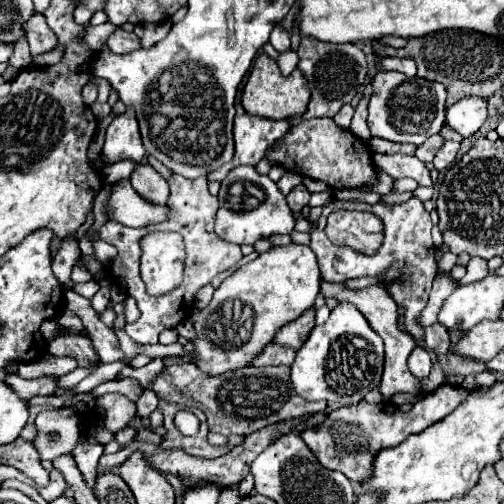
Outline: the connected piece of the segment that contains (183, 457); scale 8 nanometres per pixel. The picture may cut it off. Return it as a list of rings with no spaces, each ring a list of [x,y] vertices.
[[[288,420],[288,422],[280,422],[280,424],[276,424],[276,426],[272,424],[272,426],[268,426],[268,428],[262,428],[262,430],[258,430],[258,432],[254,432],[254,434],[250,434],[250,436],[246,436],[244,442],[242,442],[240,446],[234,446],[228,454],[218,456],[218,458],[212,458],[212,460],[188,456],[186,452],[180,452],[180,450],[162,450],[162,448],[158,448],[158,444],[156,444],[154,440],[138,442],[134,448],[144,450],[146,456],[152,460],[152,464],[156,464],[156,468],[166,470],[166,472],[170,472],[170,474],[176,474],[176,476],[182,480],[184,490],[194,488],[196,484],[208,484],[208,482],[210,482],[210,484],[218,484],[218,486],[232,486],[232,484],[240,484],[240,482],[248,476],[252,460],[254,460],[272,440],[276,440],[276,438],[280,436],[280,434],[276,434],[276,432],[278,432],[278,430],[290,432],[290,426],[292,426],[292,424],[294,424],[294,420]]]

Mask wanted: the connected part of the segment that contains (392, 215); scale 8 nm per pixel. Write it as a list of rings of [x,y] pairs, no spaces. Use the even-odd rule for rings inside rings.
[[[410,198],[404,204],[386,206],[386,204],[366,204],[366,202],[330,202],[324,206],[322,216],[316,222],[316,228],[312,228],[312,250],[316,252],[318,266],[322,272],[322,278],[328,282],[346,282],[362,276],[382,276],[382,285],[386,288],[397,305],[405,310],[404,320],[410,334],[416,338],[424,338],[424,328],[416,324],[416,316],[422,312],[422,308],[428,302],[428,292],[432,288],[432,280],[436,276],[436,260],[434,260],[434,244],[430,238],[430,214],[424,210],[422,202],[418,198]],[[334,210],[360,210],[360,212],[372,212],[382,220],[384,226],[384,242],[376,250],[376,254],[366,256],[356,250],[344,250],[342,246],[334,246],[326,232],[324,224],[330,212]]]

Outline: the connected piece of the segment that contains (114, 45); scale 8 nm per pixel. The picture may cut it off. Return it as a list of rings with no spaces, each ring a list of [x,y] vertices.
[[[116,28],[108,40],[106,40],[108,48],[112,48],[114,54],[124,54],[124,52],[134,52],[140,48],[140,42],[136,38],[134,32],[124,32],[122,28]]]

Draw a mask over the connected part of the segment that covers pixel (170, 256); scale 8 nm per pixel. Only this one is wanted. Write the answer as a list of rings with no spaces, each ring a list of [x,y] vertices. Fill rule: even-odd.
[[[154,232],[142,240],[142,280],[150,294],[176,288],[184,270],[184,244],[180,234]]]

